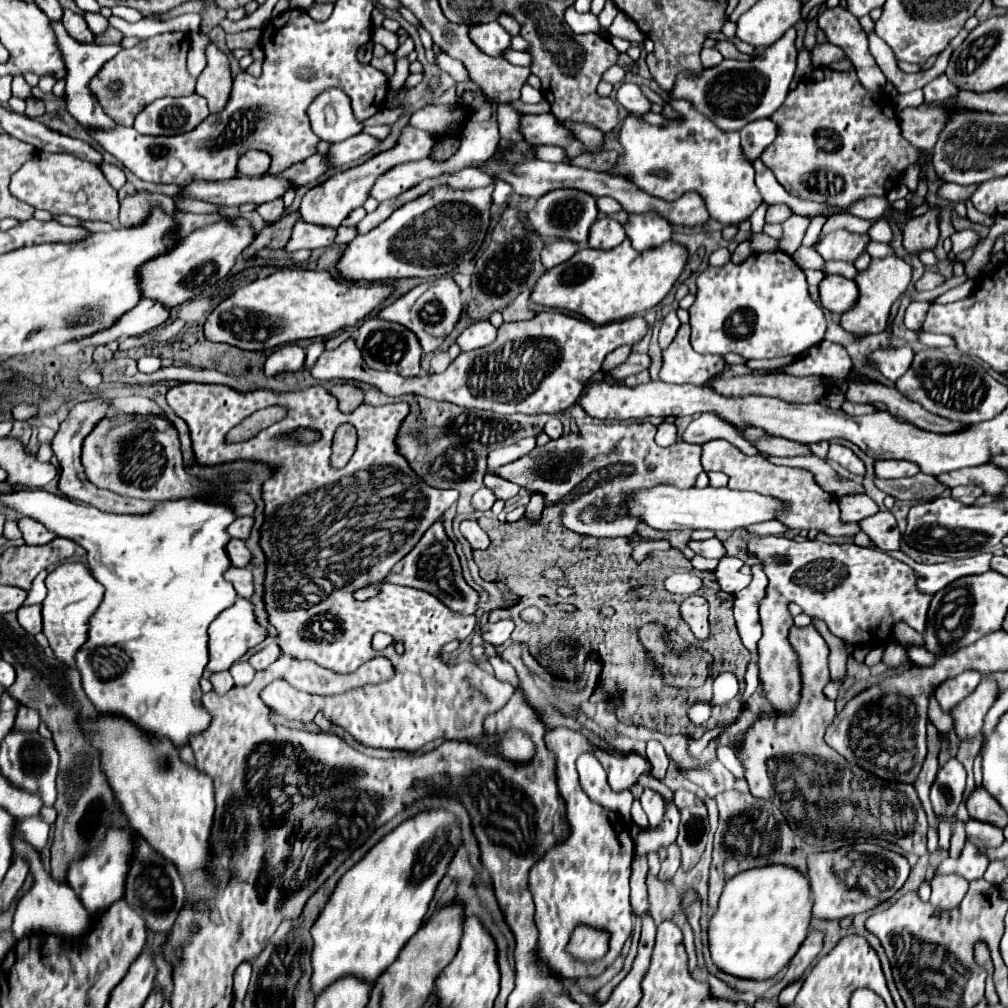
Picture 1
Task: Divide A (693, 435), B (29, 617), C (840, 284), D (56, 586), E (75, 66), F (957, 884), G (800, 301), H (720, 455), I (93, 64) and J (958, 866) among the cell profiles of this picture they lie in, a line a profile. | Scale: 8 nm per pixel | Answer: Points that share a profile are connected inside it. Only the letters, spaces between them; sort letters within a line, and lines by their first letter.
A
B
C
D
E I
F
G
H
J

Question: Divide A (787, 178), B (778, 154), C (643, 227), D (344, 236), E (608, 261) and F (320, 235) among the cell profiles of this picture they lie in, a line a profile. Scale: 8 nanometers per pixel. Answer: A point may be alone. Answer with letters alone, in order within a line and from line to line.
A B
C
D
E
F

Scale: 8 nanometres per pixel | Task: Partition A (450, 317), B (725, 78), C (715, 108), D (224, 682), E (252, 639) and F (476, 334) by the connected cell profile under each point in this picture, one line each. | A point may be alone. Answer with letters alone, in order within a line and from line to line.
A
B C
D
E
F

